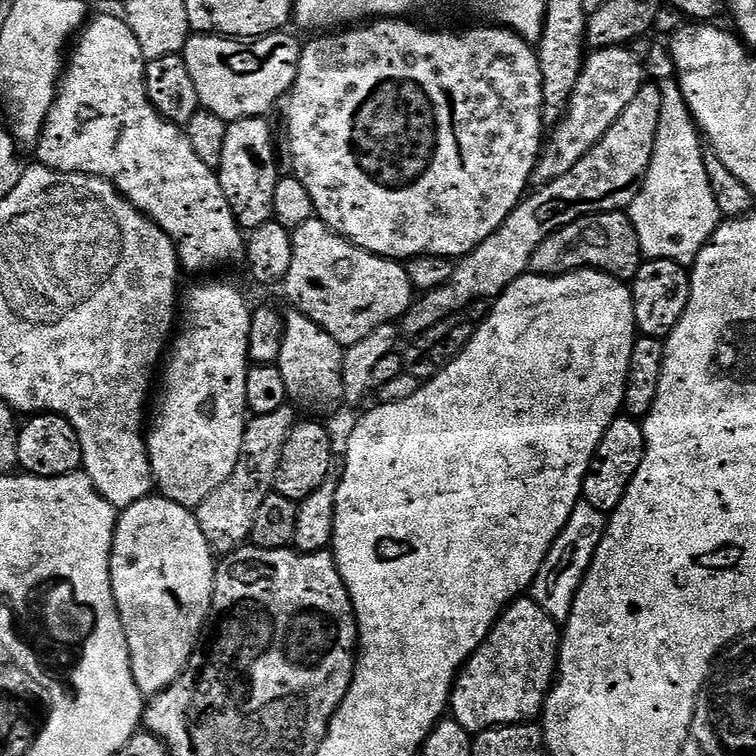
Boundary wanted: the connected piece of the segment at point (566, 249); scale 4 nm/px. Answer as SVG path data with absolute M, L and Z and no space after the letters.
M617 210L615 212L598 212L590 216L579 216L573 224L568 224L564 228L559 228L554 234L550 234L534 250L531 271L537 276L561 276L564 272L571 272L581 268L595 268L598 272L605 272L618 280L631 282L638 274L640 265L644 263L646 257L640 250L638 234L634 230L632 220L627 211Z

